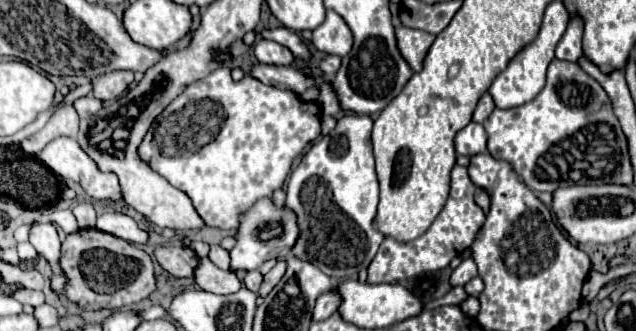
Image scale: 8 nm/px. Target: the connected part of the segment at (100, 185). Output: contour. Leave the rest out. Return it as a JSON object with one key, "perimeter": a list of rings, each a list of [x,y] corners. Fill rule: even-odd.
{"perimeter":[[[56,138],[52,142],[46,144],[46,148],[40,154],[40,160],[54,172],[58,174],[64,182],[78,182],[84,192],[94,198],[94,200],[102,200],[102,202],[120,202],[122,200],[122,188],[116,180],[116,176],[112,176],[112,172],[100,172],[100,168],[96,168],[96,162],[80,148],[80,144],[74,138]]]}

